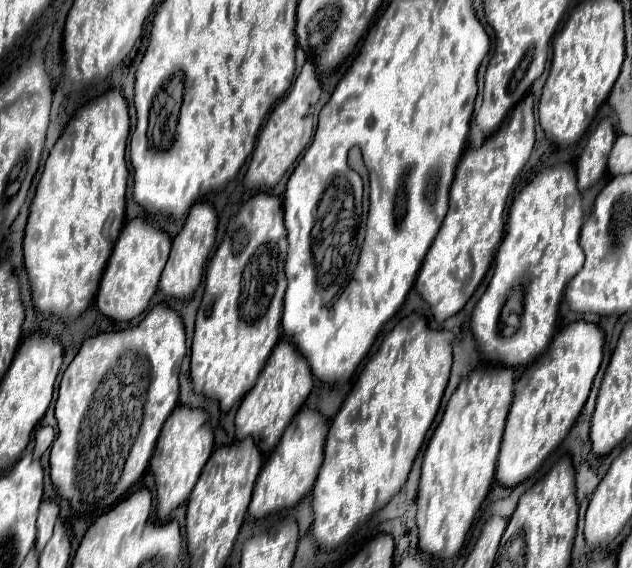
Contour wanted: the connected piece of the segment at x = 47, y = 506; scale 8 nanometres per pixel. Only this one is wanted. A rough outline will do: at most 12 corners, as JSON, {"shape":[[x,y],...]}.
{"shape":[[41,502],[37,518],[37,552],[51,538],[59,506]]}

